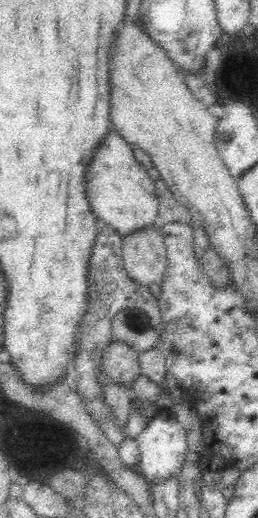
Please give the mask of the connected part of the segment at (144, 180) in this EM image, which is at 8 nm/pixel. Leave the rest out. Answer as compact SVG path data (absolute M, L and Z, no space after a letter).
M113 129L100 144L88 170L84 172L86 196L98 221L109 224L122 238L140 228L157 224L159 200L154 188L155 181L150 178L146 168L137 162L134 148Z

